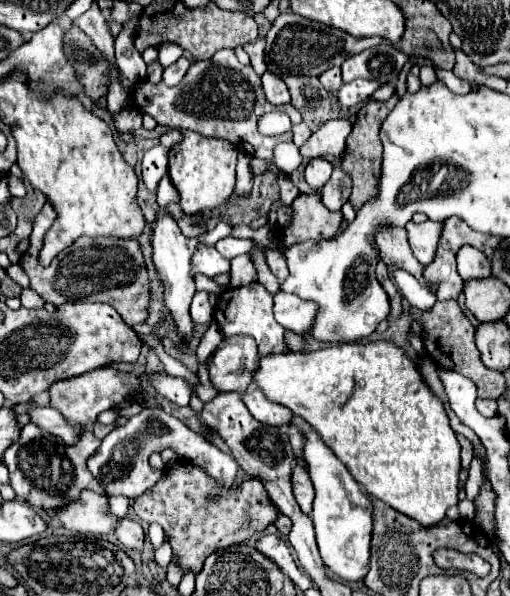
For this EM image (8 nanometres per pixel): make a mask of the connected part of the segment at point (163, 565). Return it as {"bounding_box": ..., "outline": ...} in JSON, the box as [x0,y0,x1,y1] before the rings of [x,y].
{"bounding_box":[155,542,173,574],"outline":[[[165,542],[159,550],[155,550],[155,560],[157,560],[157,564],[159,564],[159,568],[167,574],[167,566],[169,566],[169,562],[171,562],[171,556],[173,556],[173,552],[171,552],[171,546]]]}

